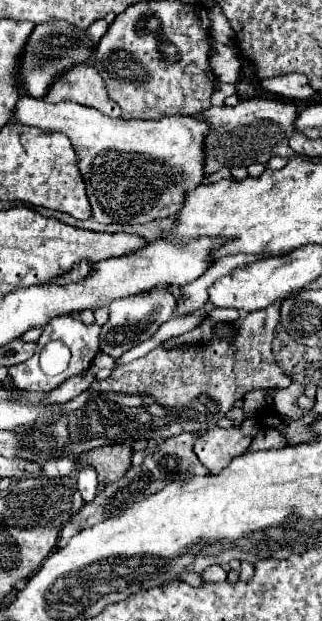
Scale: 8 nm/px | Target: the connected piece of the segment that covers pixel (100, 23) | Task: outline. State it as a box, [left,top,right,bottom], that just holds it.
[87,20,109,44]

